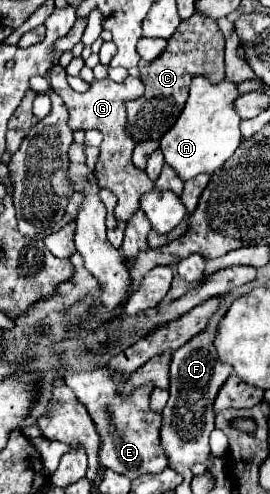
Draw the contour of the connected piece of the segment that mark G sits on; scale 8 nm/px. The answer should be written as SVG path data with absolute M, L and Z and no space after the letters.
M55 65L49 71L49 83L51 89L65 101L67 109L69 109L69 125L71 129L79 131L79 129L97 129L103 133L103 143L101 143L101 153L97 157L95 163L95 175L99 181L99 187L109 189L115 193L117 197L117 205L115 205L115 219L117 221L129 221L131 215L135 215L135 211L139 209L139 199L143 193L151 191L155 187L155 183L147 177L145 171L139 171L133 161L131 161L131 153L135 149L135 143L127 137L125 133L125 121L127 121L127 113L125 113L125 99L137 99L139 95L143 95L143 83L135 77L127 77L123 83L115 83L109 77L105 77L103 81L93 81L89 91L85 93L77 93L69 87L69 83L65 81L65 69Z

